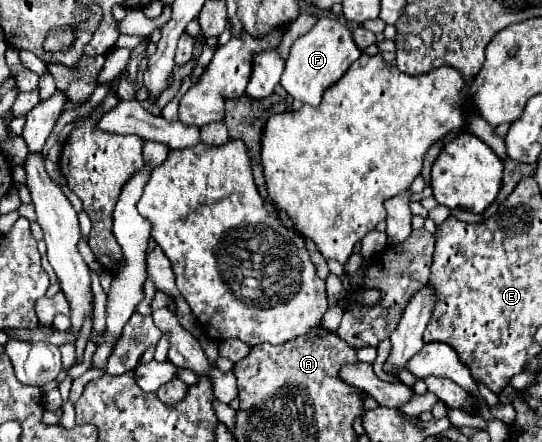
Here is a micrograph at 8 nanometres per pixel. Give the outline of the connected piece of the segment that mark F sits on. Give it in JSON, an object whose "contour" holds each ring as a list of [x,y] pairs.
{"contour":[[[322,18],[310,32],[300,36],[292,44],[280,84],[292,98],[296,98],[304,104],[310,104],[310,106],[318,106],[324,90],[330,88],[332,84],[336,84],[346,74],[346,70],[352,66],[352,62],[356,62],[360,58],[360,54],[362,52],[356,48],[356,44],[352,40],[352,32],[340,20]]]}

